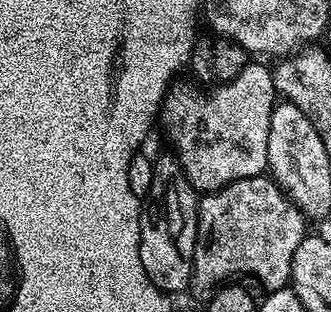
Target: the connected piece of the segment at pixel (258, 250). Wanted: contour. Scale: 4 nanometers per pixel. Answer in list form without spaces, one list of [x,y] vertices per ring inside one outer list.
[[[270,176],[237,180],[220,190],[204,193],[197,202],[195,250],[192,252],[190,293],[207,296],[216,288],[230,283],[238,274],[252,274],[264,291],[284,289],[291,281],[293,252],[308,233],[303,214],[291,203],[283,189]]]

